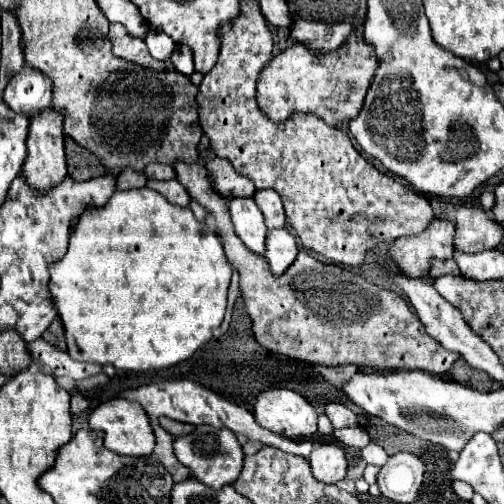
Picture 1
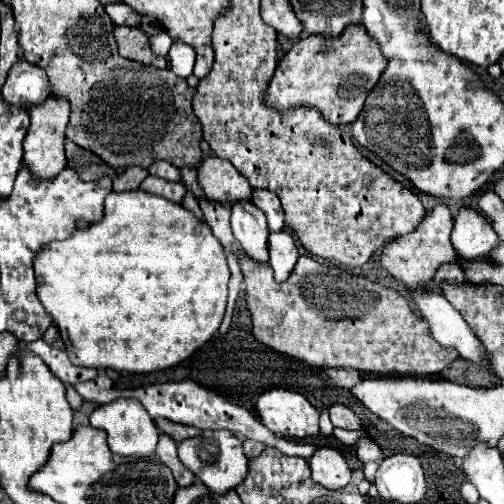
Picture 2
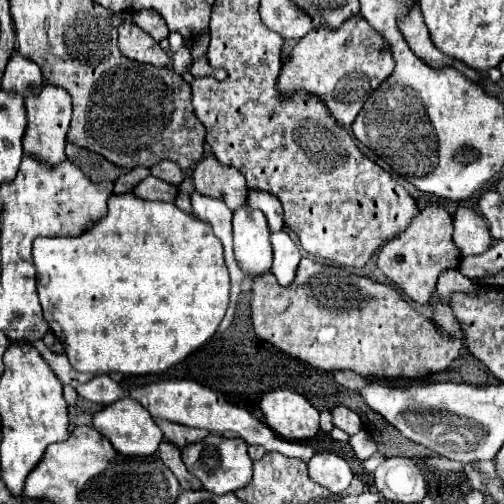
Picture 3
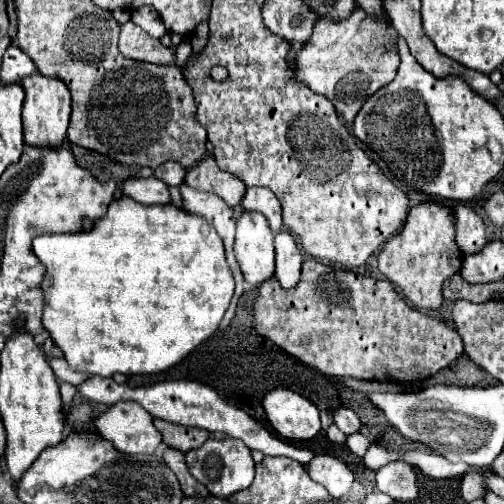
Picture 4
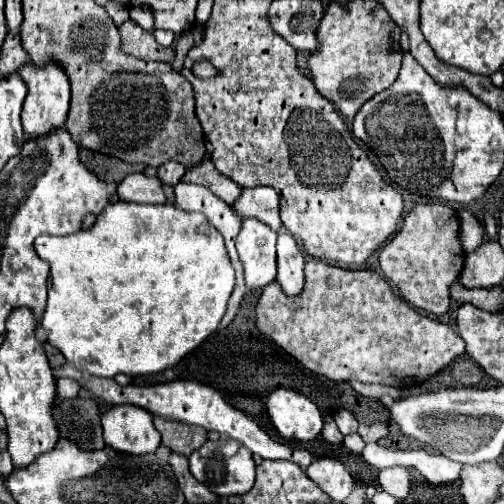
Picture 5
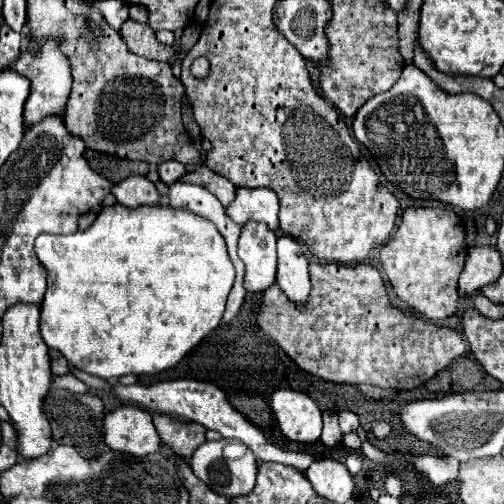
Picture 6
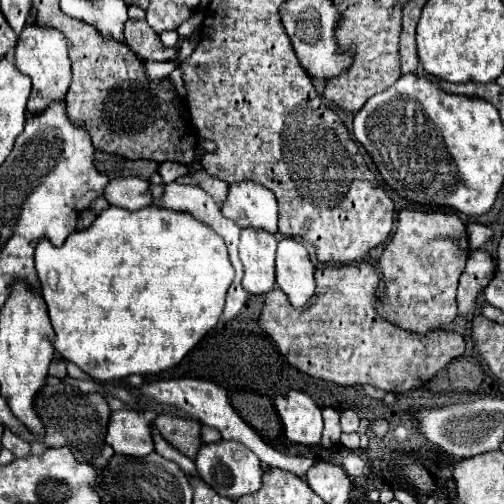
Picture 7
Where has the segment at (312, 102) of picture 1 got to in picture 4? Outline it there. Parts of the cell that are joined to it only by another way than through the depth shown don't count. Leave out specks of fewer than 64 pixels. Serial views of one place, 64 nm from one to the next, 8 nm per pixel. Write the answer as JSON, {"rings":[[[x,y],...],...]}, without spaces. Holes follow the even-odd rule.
{"rings":[[[356,8],[346,20],[316,22],[310,40],[296,54],[294,78],[306,84],[310,90],[326,96],[334,104],[336,112],[344,116],[348,124],[352,124],[366,98],[394,80],[398,64],[396,32],[392,24],[384,20],[376,22],[362,8]]]}

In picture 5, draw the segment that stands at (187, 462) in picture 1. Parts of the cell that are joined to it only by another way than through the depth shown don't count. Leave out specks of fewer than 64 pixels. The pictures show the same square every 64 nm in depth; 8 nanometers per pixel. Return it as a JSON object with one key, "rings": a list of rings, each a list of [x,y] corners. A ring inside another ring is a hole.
{"rings":[[[206,442],[202,448],[190,454],[188,462],[192,476],[220,498],[244,494],[254,486],[256,464],[248,448],[240,446],[238,454],[224,456],[220,452],[220,444]]]}

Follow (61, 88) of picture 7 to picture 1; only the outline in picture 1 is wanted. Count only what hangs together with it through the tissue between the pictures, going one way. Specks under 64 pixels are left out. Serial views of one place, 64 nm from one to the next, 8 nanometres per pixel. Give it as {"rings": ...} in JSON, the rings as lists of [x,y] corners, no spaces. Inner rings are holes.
{"rings":[[[48,108],[48,110],[32,116],[26,146],[28,146],[28,158],[22,166],[22,176],[30,188],[34,188],[36,192],[48,192],[48,190],[52,190],[52,186],[58,186],[66,180],[68,168],[66,168],[66,156],[64,156],[62,114],[58,110]]]}

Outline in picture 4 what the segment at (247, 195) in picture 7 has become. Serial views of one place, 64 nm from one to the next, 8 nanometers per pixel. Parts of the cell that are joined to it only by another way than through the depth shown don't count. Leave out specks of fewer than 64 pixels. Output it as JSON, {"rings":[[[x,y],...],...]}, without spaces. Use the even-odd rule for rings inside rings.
{"rings":[[[248,188],[240,206],[242,206],[242,210],[264,214],[272,232],[280,232],[280,228],[282,228],[282,208],[280,208],[280,202],[274,196],[274,192],[270,192],[268,188]]]}

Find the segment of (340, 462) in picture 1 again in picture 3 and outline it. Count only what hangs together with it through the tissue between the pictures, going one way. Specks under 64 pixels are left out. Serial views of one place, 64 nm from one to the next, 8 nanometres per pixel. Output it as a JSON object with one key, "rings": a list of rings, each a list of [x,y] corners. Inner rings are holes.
{"rings":[[[318,452],[308,462],[308,472],[314,482],[328,488],[332,494],[340,494],[352,480],[352,470],[344,458],[334,452]]]}

